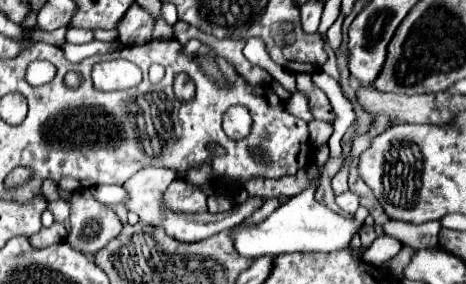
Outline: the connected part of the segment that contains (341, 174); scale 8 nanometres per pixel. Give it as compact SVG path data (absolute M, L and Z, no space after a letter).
M352 155L346 157L344 163L342 163L342 167L340 167L340 171L332 177L334 195L340 195L340 193L348 191L348 173L350 173L350 163L352 163L352 159L356 159L356 157L352 157Z

